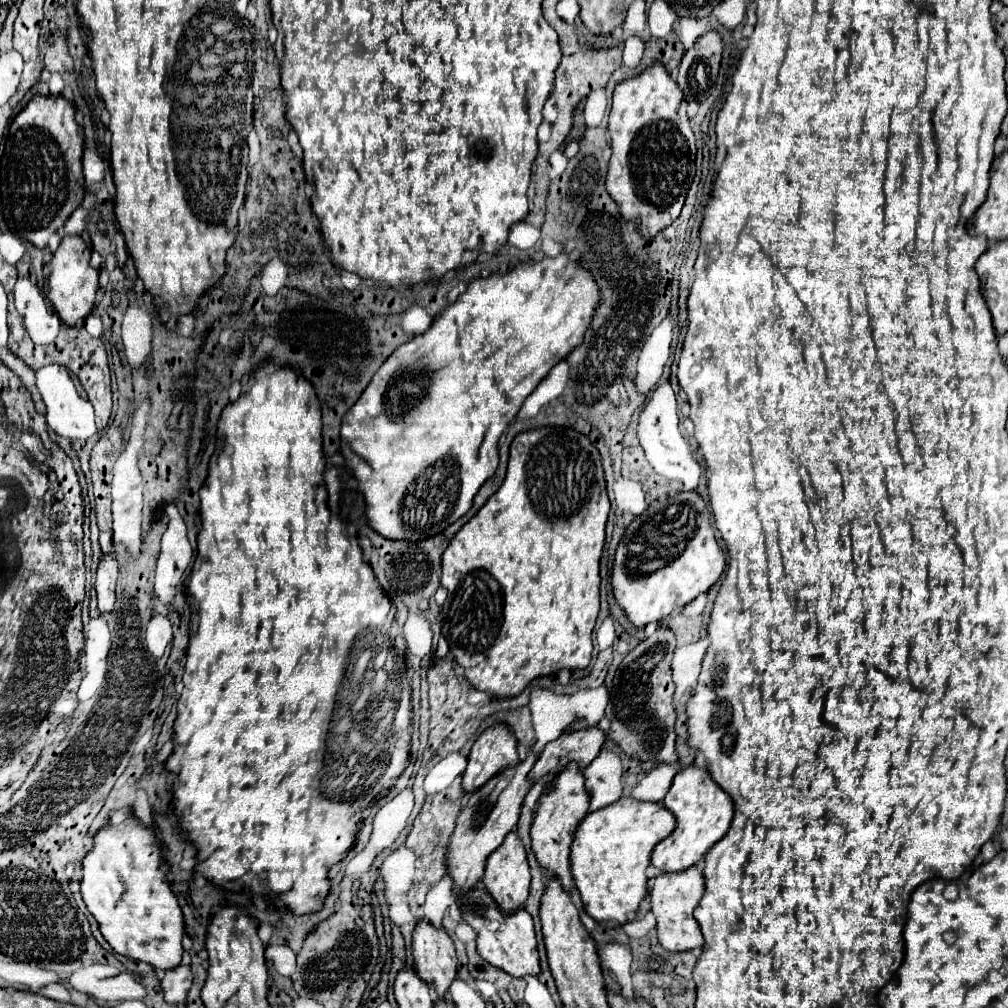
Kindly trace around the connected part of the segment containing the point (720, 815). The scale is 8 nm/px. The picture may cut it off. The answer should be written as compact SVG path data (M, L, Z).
M696 762L682 768L672 782L664 798L664 808L668 808L676 818L676 828L670 836L660 840L652 852L652 866L658 872L678 872L686 870L700 862L700 858L716 844L728 830L734 814L732 798L712 780L706 766L698 766Z

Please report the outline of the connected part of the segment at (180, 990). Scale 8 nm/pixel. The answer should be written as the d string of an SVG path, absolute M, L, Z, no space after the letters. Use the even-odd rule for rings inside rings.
M178 964L176 968L164 972L164 978L160 980L160 988L162 988L166 1000L174 1002L174 1004L186 1002L186 994L192 984L192 978L194 976L192 976L190 966L184 966L184 964Z

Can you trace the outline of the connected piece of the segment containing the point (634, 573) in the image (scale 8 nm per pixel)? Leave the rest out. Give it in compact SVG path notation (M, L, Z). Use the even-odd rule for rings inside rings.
M680 492L674 498L648 506L626 530L614 560L612 588L618 604L634 626L662 622L676 608L714 586L724 572L726 558L712 536L710 508L698 492Z

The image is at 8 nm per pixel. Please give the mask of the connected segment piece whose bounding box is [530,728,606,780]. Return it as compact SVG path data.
M584 728L566 732L564 736L546 744L534 768L530 770L530 778L540 780L544 776L556 776L560 768L564 768L572 760L578 762L582 768L586 768L600 752L604 738L606 734L602 732L602 728Z

